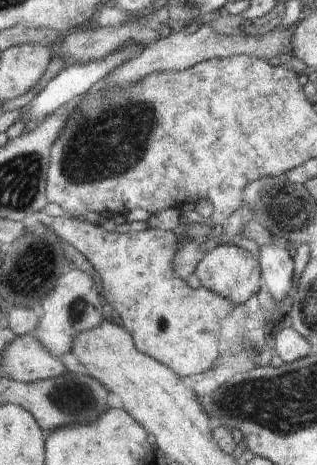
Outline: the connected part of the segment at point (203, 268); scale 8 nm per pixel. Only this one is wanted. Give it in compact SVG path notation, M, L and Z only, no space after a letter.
M231 243L210 248L203 256L203 260L197 264L195 274L199 277L200 286L205 286L207 290L227 298L229 302L233 302L235 305L245 304L263 286L261 267L257 262L257 257L244 248Z

